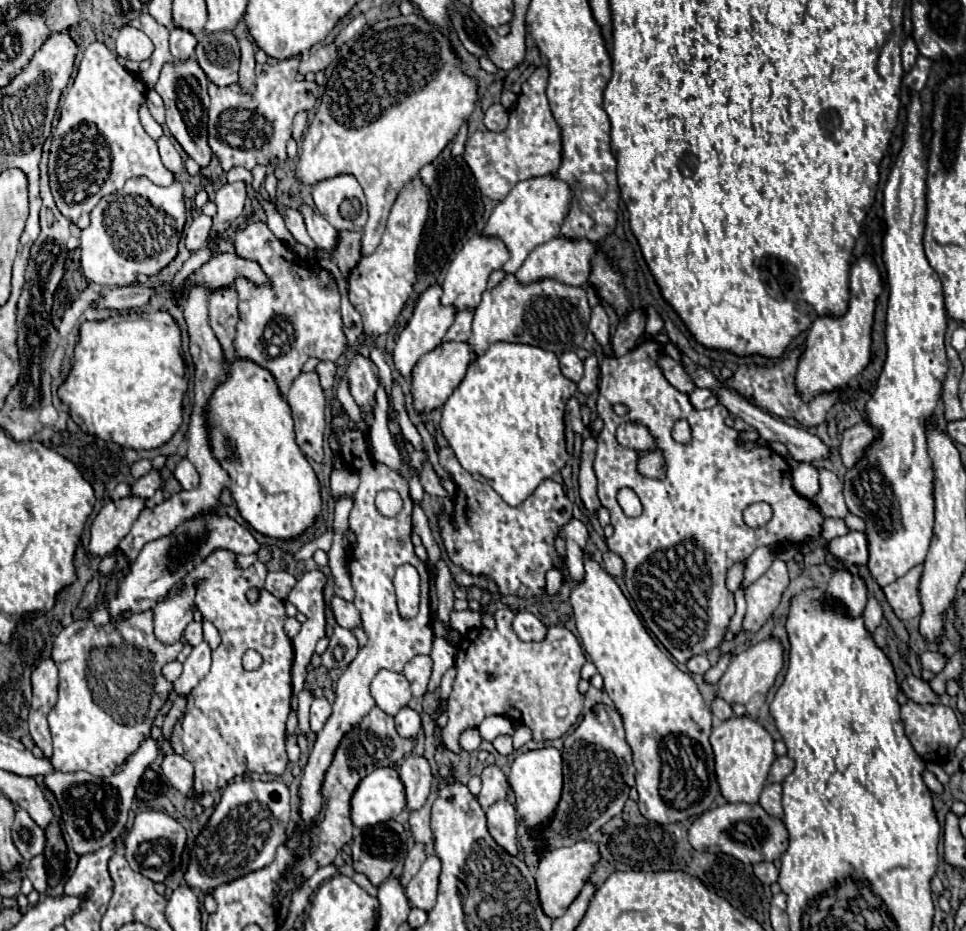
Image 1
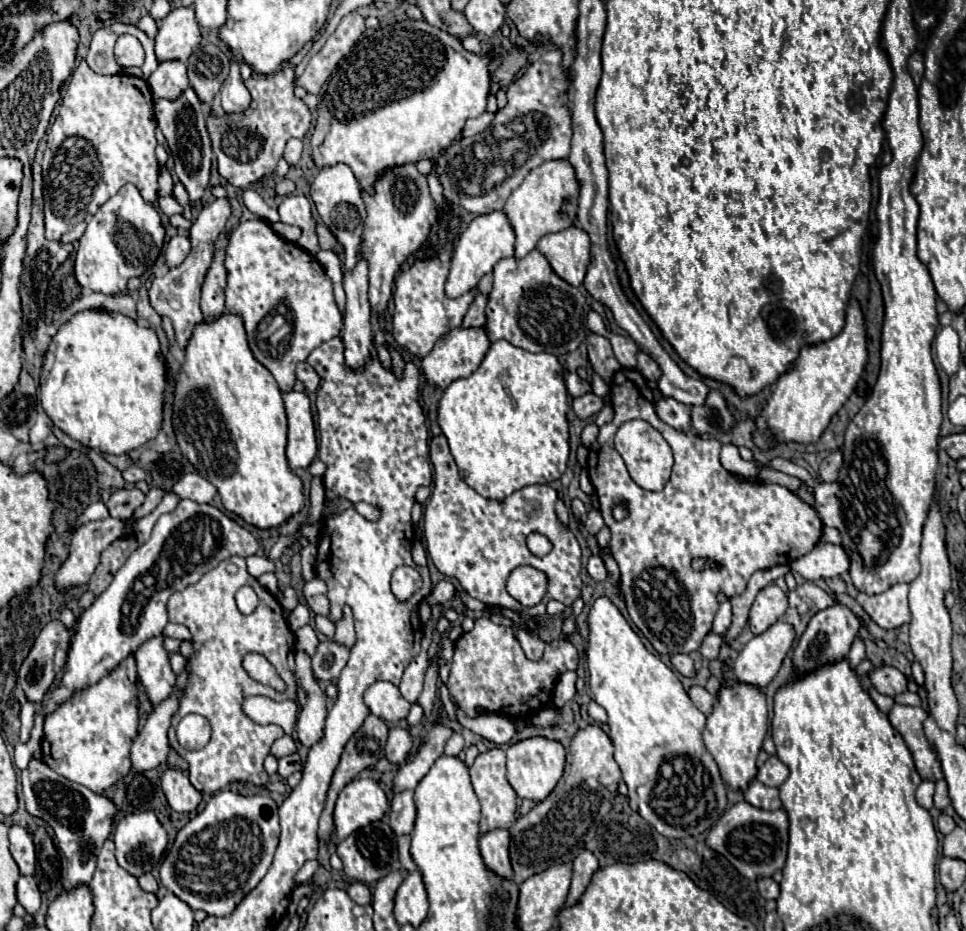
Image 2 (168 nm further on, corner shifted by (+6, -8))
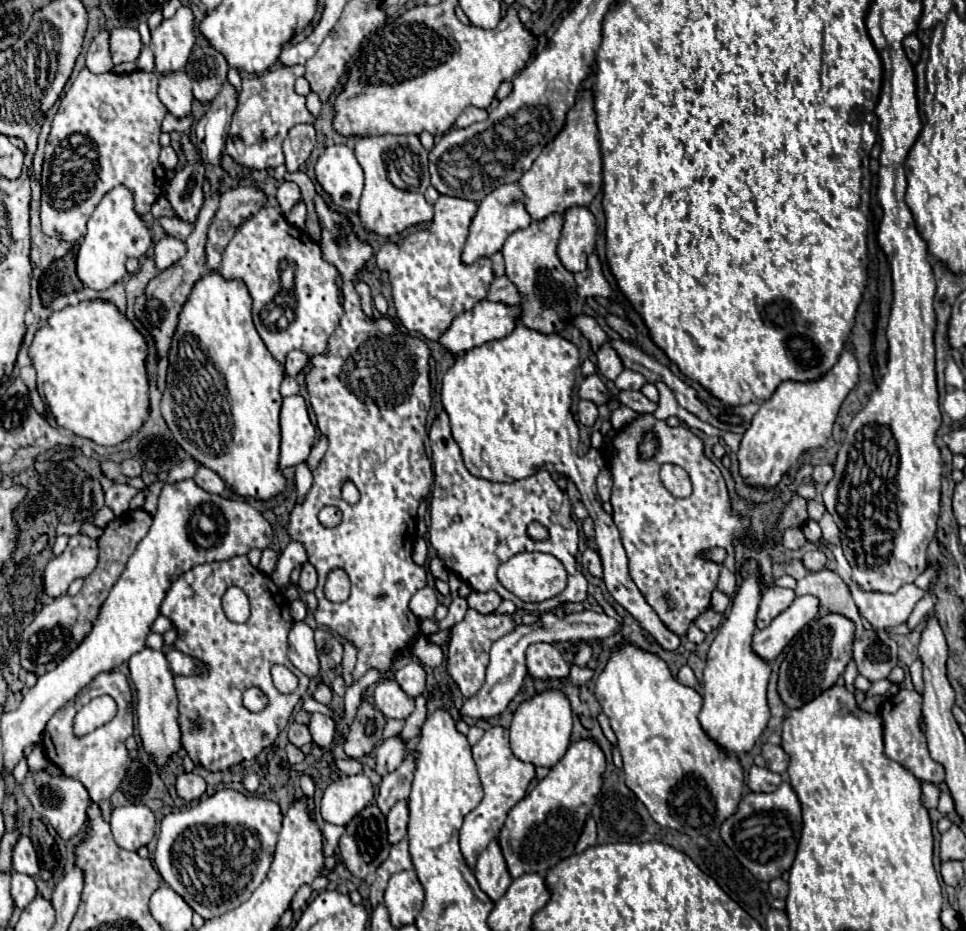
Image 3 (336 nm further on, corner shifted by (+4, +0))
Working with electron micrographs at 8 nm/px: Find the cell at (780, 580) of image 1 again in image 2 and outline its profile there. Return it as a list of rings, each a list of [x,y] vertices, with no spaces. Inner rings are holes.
[[[775,583],[763,587],[757,593],[755,603],[751,605],[751,611],[749,611],[751,633],[759,635],[767,631],[775,621],[783,617],[785,609],[787,609],[787,595]]]

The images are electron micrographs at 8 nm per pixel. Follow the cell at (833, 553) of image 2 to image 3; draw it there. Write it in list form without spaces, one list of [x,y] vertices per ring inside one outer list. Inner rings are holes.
[[[815,549],[815,551],[807,551],[801,561],[803,561],[803,567],[805,567],[807,571],[819,571],[819,569],[825,567],[827,557],[825,557],[821,551]]]

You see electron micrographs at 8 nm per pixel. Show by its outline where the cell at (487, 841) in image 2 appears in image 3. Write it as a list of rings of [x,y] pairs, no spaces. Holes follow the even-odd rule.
[[[491,841],[491,845],[479,855],[475,877],[479,881],[479,887],[491,901],[499,901],[499,897],[503,897],[503,893],[511,885],[511,875],[507,873],[507,865],[497,841]]]

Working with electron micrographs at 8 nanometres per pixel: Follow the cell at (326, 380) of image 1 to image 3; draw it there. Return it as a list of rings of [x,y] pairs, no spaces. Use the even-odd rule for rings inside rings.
[[[297,349],[289,351],[287,357],[285,357],[285,373],[291,375],[291,377],[295,377],[305,367],[307,361],[309,361],[309,357],[303,351],[297,351]]]

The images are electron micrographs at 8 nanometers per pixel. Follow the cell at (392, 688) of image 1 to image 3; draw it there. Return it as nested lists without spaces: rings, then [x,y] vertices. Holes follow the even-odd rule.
[[[379,681],[375,691],[373,691],[373,701],[375,707],[389,719],[407,719],[413,709],[415,709],[415,700],[413,697],[407,697],[407,693],[403,693],[403,689],[399,689],[399,685],[395,685],[395,681]]]

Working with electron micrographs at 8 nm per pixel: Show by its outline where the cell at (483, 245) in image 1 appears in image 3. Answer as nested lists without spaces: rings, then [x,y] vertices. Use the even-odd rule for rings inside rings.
[[[505,183],[499,185],[497,189],[493,189],[481,203],[479,203],[479,211],[471,221],[469,227],[469,237],[465,243],[465,251],[463,251],[463,261],[465,263],[473,263],[479,257],[487,255],[491,257],[495,251],[499,251],[505,243],[505,239],[515,231],[515,229],[523,229],[531,223],[531,215],[525,209],[525,195],[519,187],[519,183]]]

